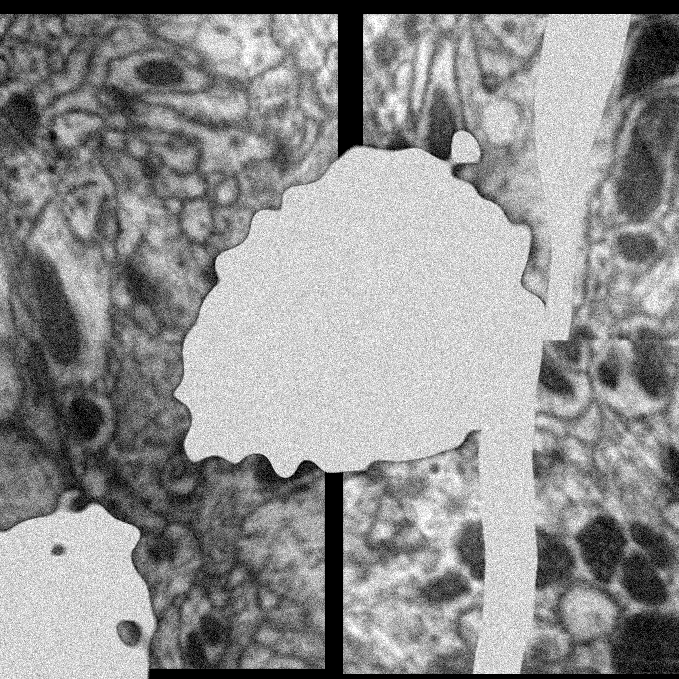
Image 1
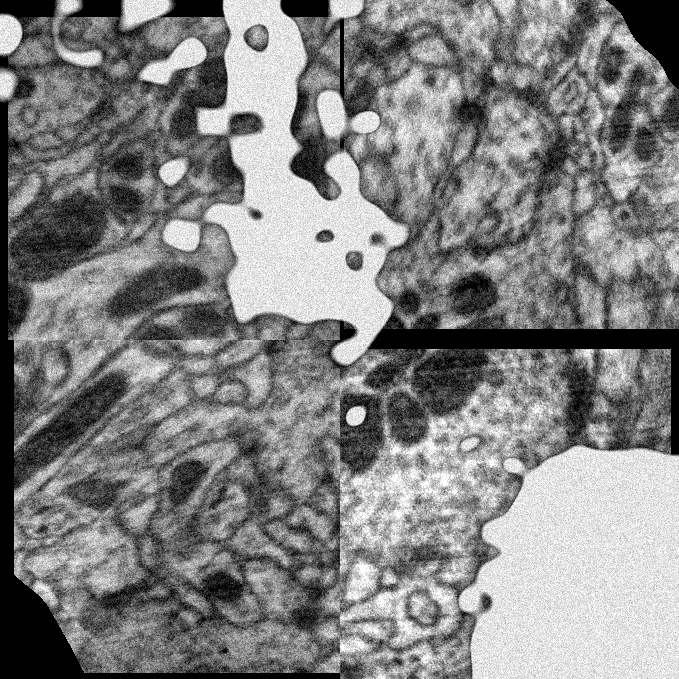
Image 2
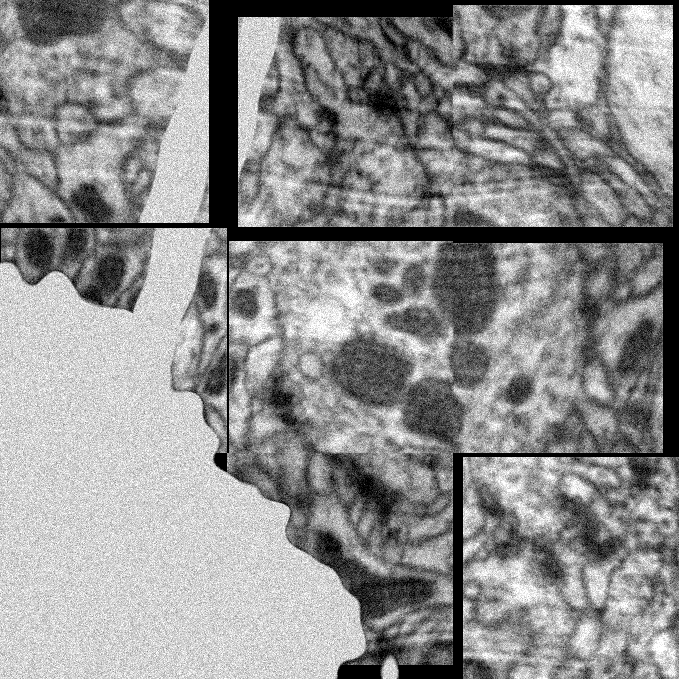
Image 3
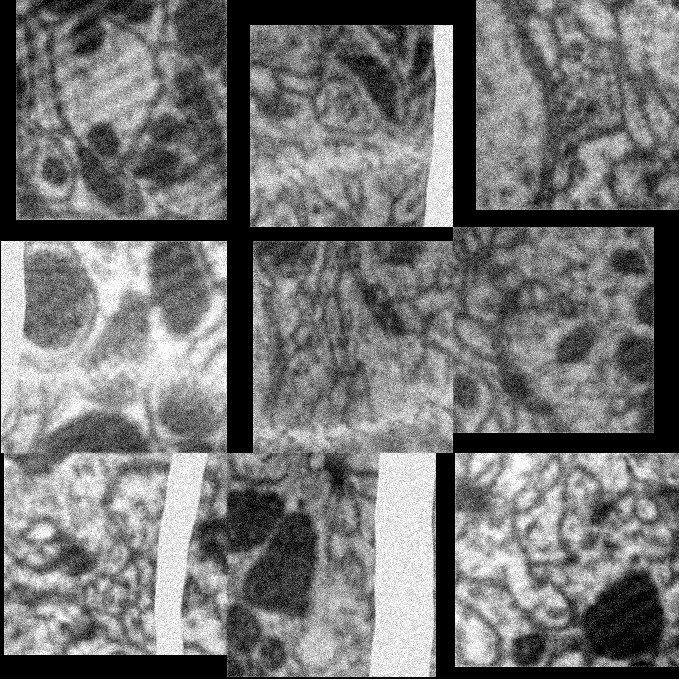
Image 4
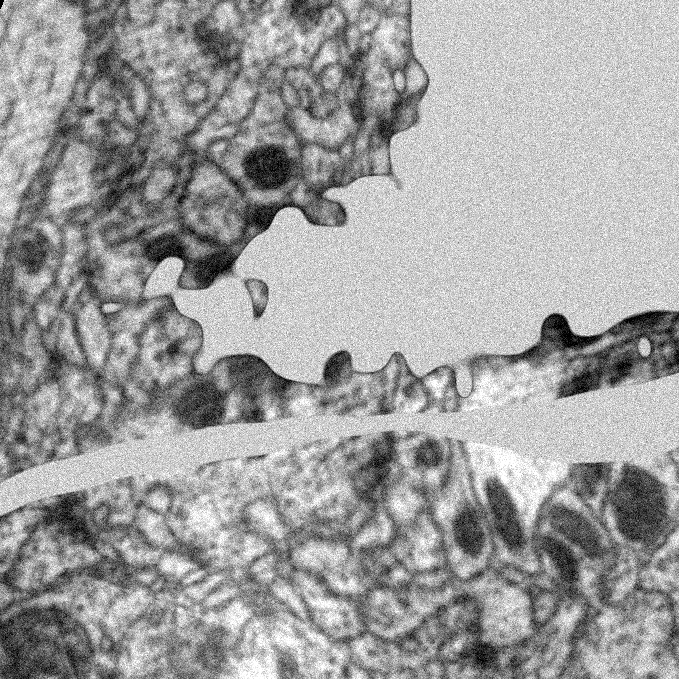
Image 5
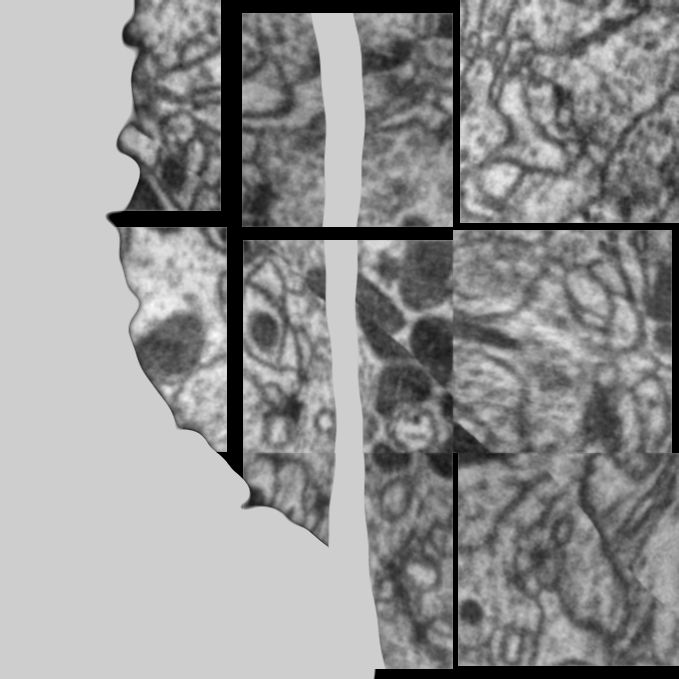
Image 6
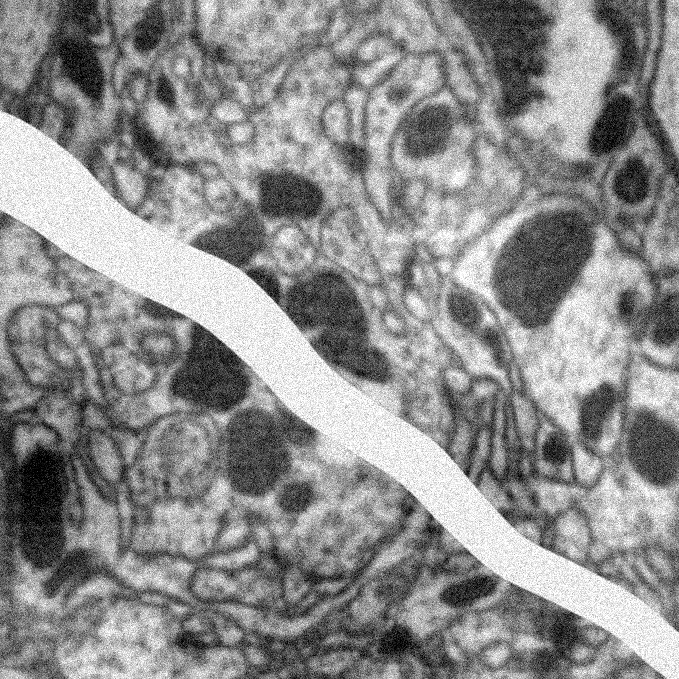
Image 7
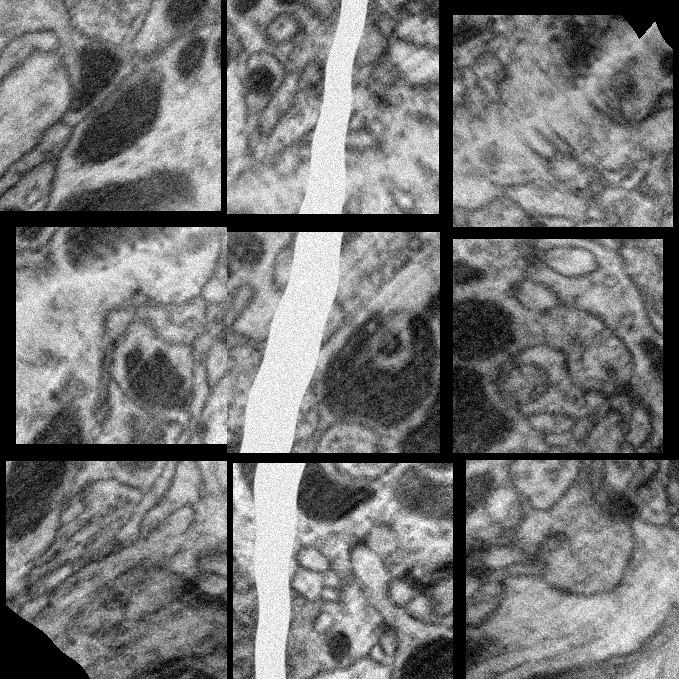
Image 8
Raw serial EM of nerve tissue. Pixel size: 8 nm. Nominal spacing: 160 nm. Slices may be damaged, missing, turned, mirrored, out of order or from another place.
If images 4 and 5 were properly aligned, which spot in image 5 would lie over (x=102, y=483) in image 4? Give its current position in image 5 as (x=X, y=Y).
(x=234, y=493)

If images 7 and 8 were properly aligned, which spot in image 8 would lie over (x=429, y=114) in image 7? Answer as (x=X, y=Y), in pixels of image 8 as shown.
(x=146, y=404)

